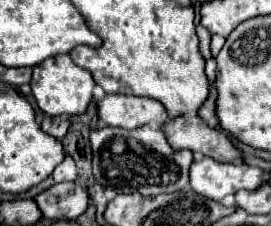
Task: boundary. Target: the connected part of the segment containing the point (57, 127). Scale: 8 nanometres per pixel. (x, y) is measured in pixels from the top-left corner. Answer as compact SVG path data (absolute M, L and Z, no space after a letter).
M44 117L42 131L52 135L54 139L62 139L70 127L70 121L66 117Z

